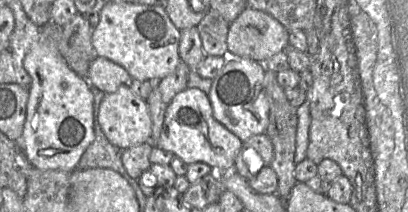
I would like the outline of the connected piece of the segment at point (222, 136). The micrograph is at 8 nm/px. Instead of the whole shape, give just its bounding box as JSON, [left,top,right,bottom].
[157,88,243,172]

